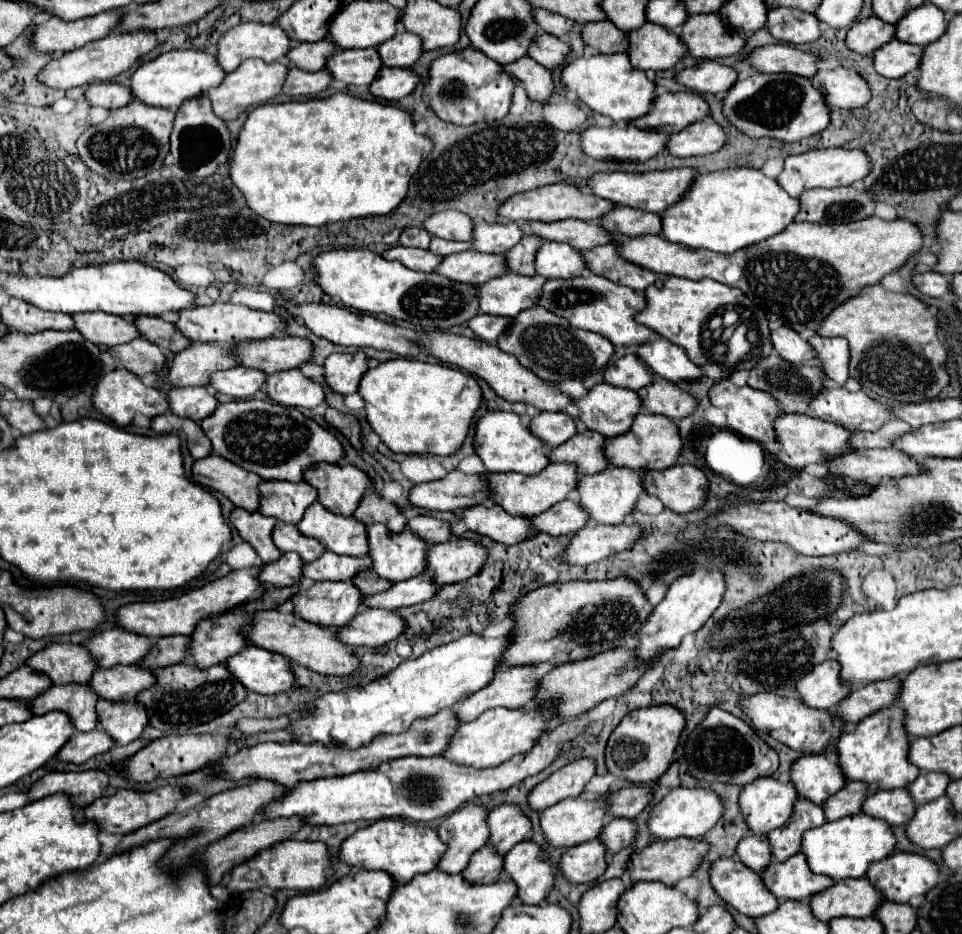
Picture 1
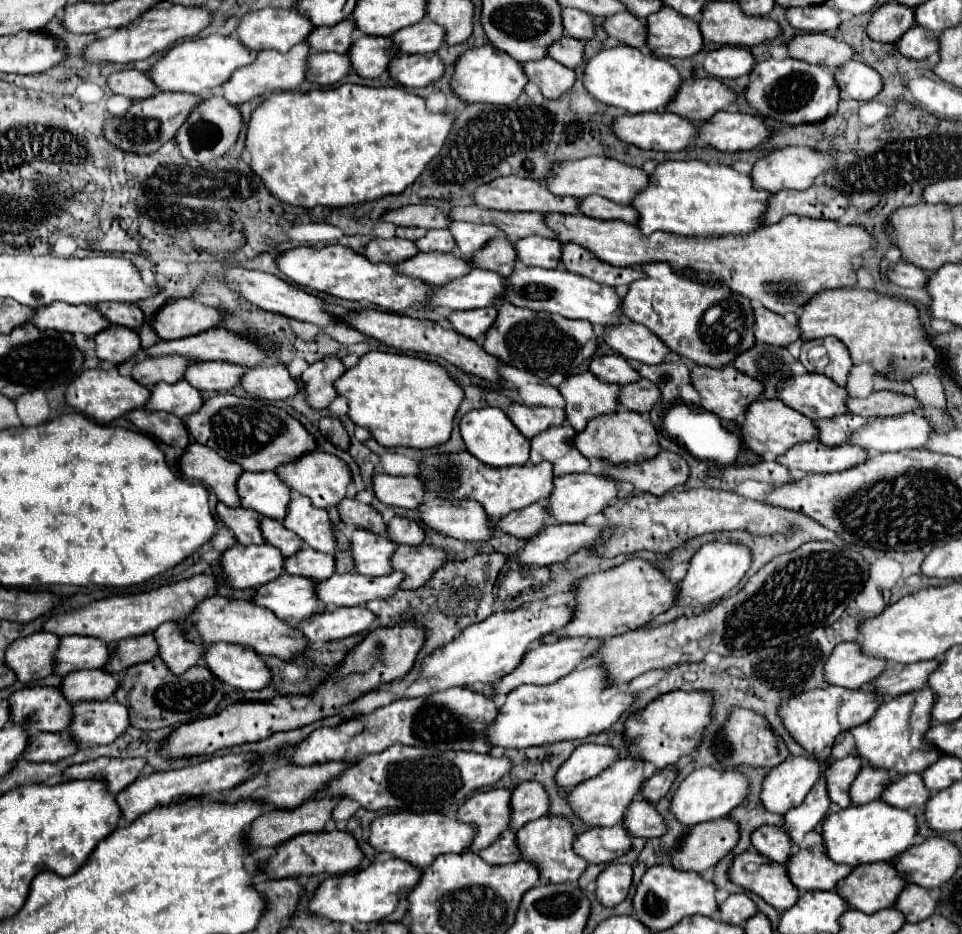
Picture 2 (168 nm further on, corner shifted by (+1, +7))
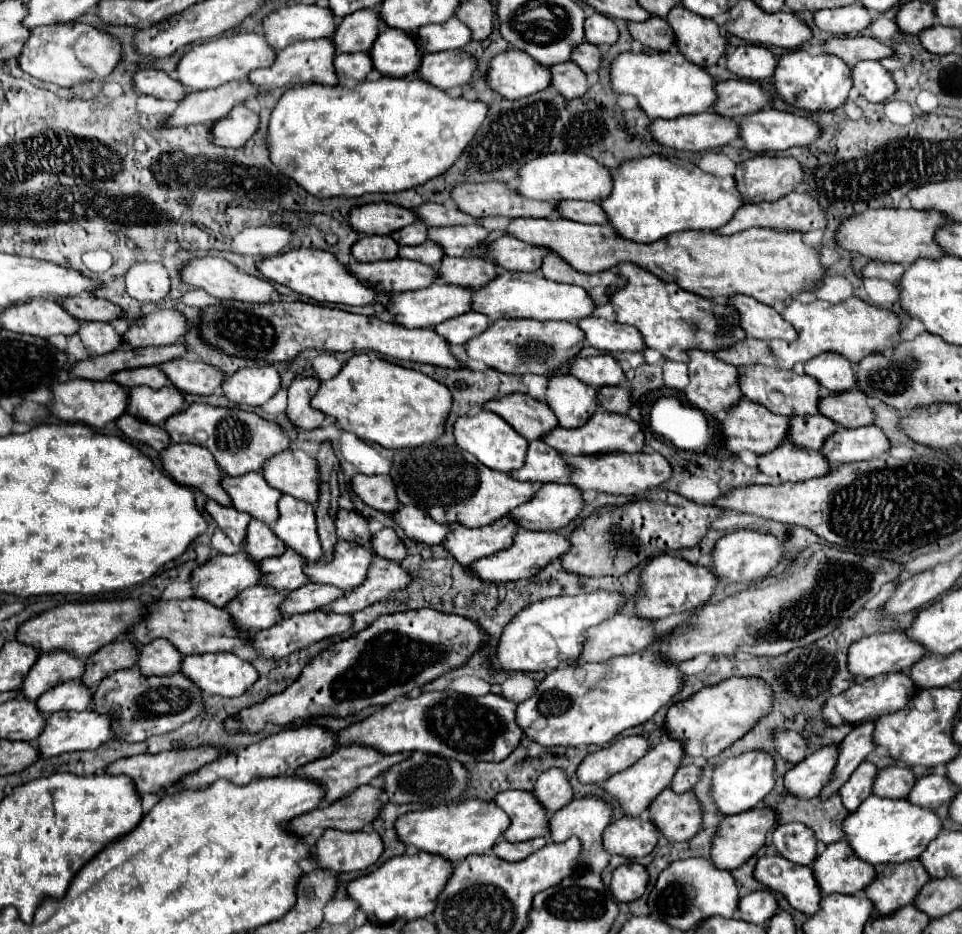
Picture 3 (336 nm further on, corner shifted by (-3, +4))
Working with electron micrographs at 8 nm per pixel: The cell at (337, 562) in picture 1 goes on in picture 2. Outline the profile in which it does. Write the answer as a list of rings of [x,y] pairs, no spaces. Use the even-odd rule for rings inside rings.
[[[301,547],[295,555],[285,559],[285,573],[307,577],[313,581],[325,581],[335,571],[335,561],[331,555],[317,553],[309,547]]]

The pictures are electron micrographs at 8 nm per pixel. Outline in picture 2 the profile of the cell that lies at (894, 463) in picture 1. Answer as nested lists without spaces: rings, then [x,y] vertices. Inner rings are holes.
[[[813,439],[795,445],[785,455],[777,457],[777,463],[781,463],[787,469],[799,469],[805,473],[835,473],[835,471],[845,471],[851,465],[859,465],[865,459],[867,459],[867,451],[851,443],[827,447],[817,439]]]

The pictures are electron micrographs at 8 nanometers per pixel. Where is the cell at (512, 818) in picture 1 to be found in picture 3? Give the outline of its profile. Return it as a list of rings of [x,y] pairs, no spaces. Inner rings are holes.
[[[551,768],[537,778],[533,788],[535,798],[547,812],[557,812],[573,800],[573,790],[559,768]]]

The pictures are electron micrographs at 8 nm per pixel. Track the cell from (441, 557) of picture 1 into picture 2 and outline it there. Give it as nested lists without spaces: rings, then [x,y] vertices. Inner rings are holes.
[[[399,545],[391,557],[393,571],[405,573],[405,581],[401,581],[401,589],[419,589],[423,587],[435,569],[445,563],[445,553],[433,545],[407,547]]]

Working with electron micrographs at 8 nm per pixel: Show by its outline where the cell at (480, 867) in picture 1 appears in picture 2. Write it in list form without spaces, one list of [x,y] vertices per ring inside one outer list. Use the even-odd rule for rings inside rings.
[[[513,829],[505,831],[493,845],[489,845],[487,849],[481,849],[479,855],[489,865],[503,865],[503,863],[515,863],[515,861],[519,861],[521,859],[521,851],[517,847],[515,831]]]

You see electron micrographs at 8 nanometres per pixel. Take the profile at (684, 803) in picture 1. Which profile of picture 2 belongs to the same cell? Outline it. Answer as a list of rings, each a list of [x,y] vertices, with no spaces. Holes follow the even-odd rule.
[[[699,767],[695,769],[677,789],[671,811],[683,825],[695,825],[703,821],[713,821],[729,815],[737,805],[743,803],[743,799],[749,793],[749,777],[741,771],[725,771],[725,769],[713,769],[713,767]]]

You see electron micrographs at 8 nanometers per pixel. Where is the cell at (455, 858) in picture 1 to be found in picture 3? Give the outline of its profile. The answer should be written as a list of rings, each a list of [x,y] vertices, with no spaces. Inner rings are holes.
[[[501,792],[493,802],[511,818],[509,828],[503,832],[503,840],[523,842],[535,836],[547,836],[551,814],[537,804],[531,792]]]

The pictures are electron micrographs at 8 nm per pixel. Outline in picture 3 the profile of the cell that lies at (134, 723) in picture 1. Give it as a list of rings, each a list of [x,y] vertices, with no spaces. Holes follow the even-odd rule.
[[[83,710],[83,712],[53,712],[49,714],[49,724],[45,724],[45,732],[37,738],[37,748],[43,758],[47,756],[59,756],[65,752],[79,752],[79,750],[97,750],[101,744],[111,740],[113,728],[111,728],[113,716],[103,716],[93,710]]]

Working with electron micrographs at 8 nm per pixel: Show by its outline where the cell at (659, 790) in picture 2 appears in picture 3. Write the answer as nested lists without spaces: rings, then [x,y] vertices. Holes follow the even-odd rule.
[[[683,764],[683,766],[677,770],[677,774],[673,776],[669,788],[671,788],[673,792],[683,794],[683,792],[687,792],[687,790],[691,790],[691,788],[695,786],[695,782],[699,780],[699,776],[701,776],[701,768],[693,766],[693,764]]]

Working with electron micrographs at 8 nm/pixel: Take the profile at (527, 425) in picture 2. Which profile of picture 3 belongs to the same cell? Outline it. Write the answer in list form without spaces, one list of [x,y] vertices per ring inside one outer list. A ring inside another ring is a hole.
[[[519,392],[501,396],[501,400],[491,400],[485,404],[485,410],[499,414],[527,440],[539,440],[559,426],[557,416],[545,402]]]

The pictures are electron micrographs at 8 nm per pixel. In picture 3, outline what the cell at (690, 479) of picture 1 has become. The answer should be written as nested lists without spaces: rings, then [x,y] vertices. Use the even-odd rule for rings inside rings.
[[[639,452],[639,454],[601,454],[601,456],[565,456],[573,464],[571,484],[577,484],[581,490],[597,490],[609,494],[635,496],[645,490],[659,488],[673,474],[671,464],[659,452]]]

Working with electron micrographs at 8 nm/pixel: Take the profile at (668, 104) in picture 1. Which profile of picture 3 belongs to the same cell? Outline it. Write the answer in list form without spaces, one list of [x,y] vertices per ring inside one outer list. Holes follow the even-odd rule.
[[[719,80],[715,84],[717,100],[713,112],[727,118],[745,116],[769,106],[769,94],[757,82],[745,80]]]

